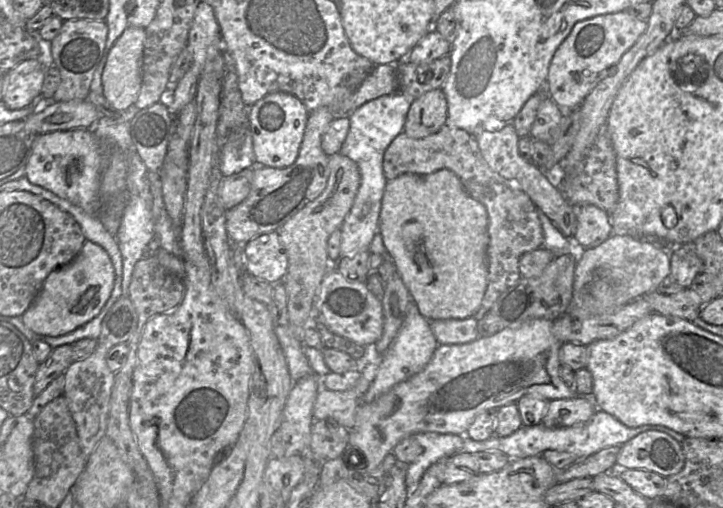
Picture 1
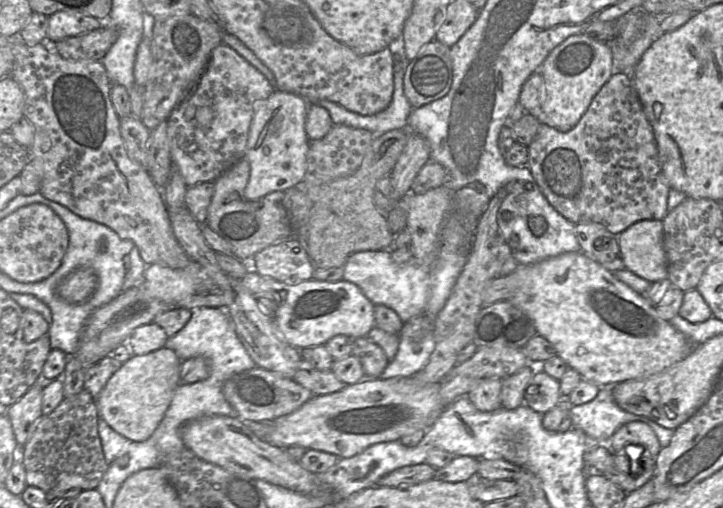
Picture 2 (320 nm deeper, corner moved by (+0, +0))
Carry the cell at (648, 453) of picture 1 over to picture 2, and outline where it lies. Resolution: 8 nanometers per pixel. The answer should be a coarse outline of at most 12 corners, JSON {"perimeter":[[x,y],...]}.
{"perimeter":[[640,421],[619,427],[607,444],[613,453],[641,446],[652,457],[662,449]]}

